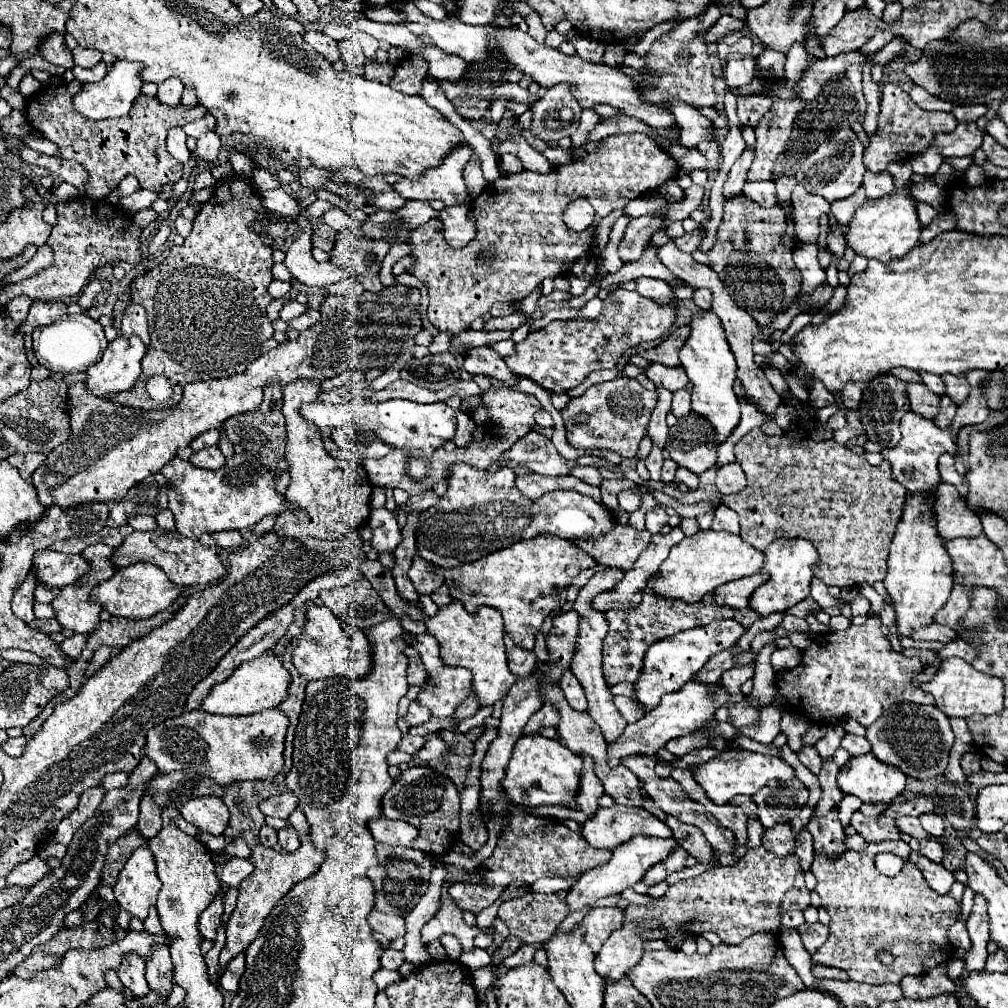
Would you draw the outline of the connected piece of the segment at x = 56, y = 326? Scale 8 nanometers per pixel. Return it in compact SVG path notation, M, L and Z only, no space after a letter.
M86 313L64 315L62 319L56 319L52 325L38 327L32 333L32 339L34 339L34 355L38 363L50 371L60 371L64 375L86 371L88 367L98 363L108 345L102 325L90 319Z

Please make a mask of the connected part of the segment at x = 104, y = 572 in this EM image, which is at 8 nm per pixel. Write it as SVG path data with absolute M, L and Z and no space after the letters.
M98 543L98 545L82 551L82 557L90 563L92 571L96 571L96 579L92 579L92 583L106 581L106 579L112 575L114 565L108 563L108 561L110 561L108 557L110 557L112 553L114 553L114 549L108 547L108 545L102 545L102 543Z

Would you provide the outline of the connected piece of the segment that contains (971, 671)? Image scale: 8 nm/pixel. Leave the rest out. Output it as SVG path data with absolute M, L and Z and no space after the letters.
M950 657L944 661L944 665L938 669L936 677L928 683L920 685L922 691L930 693L936 699L936 707L946 715L946 717L970 717L974 713L982 715L992 715L1000 713L1004 709L1004 695L1002 695L1002 681L998 677L984 675L976 671L970 663L966 663L960 657Z

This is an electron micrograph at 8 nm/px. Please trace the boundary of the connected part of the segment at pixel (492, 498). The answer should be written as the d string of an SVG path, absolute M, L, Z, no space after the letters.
M464 463L452 467L448 493L440 497L438 505L422 513L424 517L420 517L420 529L416 531L418 555L438 567L458 567L520 539L542 533L580 541L602 537L616 525L612 511L578 491L552 491L532 501L516 489L514 471L510 467L502 467L494 475L488 475Z

